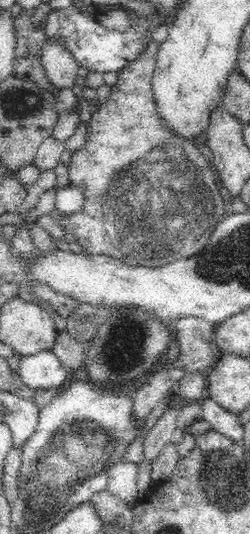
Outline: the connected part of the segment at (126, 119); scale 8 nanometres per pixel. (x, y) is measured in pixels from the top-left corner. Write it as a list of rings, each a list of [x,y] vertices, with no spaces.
[[[151,39],[149,44],[140,50],[140,53],[136,56],[136,59],[129,61],[123,68],[120,68],[116,73],[118,74],[117,82],[112,86],[111,94],[109,98],[97,108],[97,112],[93,112],[90,115],[90,120],[86,124],[86,139],[85,143],[75,151],[72,152],[72,157],[68,164],[69,184],[77,187],[83,191],[85,195],[85,202],[83,208],[72,215],[62,215],[57,209],[55,209],[50,215],[55,218],[57,225],[53,225],[54,229],[58,231],[70,232],[74,236],[74,240],[77,244],[83,248],[87,255],[105,255],[119,259],[123,264],[129,266],[147,266],[147,267],[161,267],[169,262],[173,262],[179,259],[189,258],[191,255],[195,255],[201,251],[208,244],[209,238],[211,238],[213,229],[217,226],[217,223],[225,216],[225,202],[221,195],[221,189],[217,185],[215,179],[215,173],[213,168],[209,166],[205,157],[203,157],[203,149],[181,136],[177,136],[175,131],[171,131],[165,123],[163,123],[163,117],[161,117],[160,109],[158,108],[156,98],[153,93],[153,72],[156,64],[156,55],[160,49],[159,42]]]

